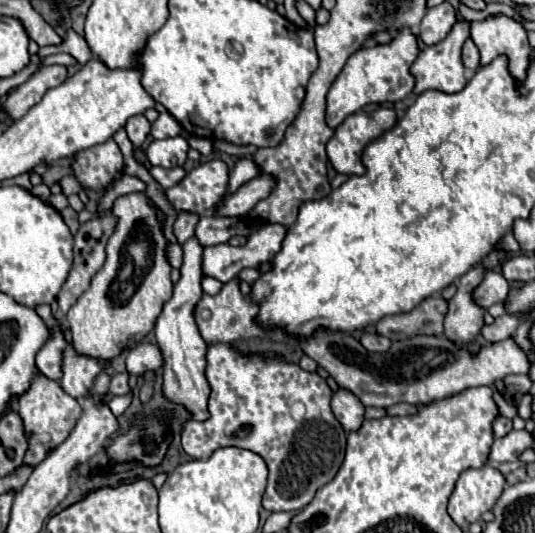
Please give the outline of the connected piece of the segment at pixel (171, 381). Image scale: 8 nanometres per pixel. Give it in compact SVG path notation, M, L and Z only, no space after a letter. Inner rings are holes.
M192 237L182 245L184 249L184 265L180 269L182 277L174 285L174 295L170 301L164 303L164 309L156 321L154 335L158 341L158 347L164 355L164 395L174 401L186 405L188 411L192 411L196 421L206 421L210 417L206 405L210 399L210 385L206 381L206 341L200 337L196 321L194 321L194 305L198 303L202 295L202 245L198 245L198 239Z

